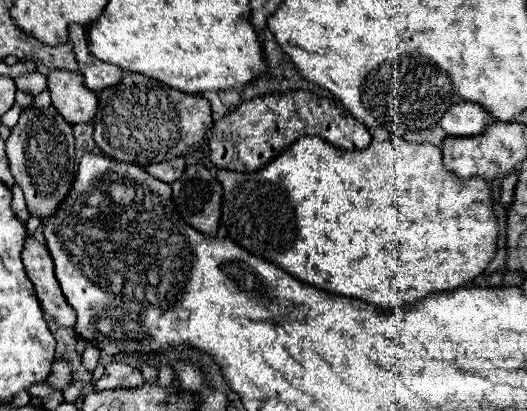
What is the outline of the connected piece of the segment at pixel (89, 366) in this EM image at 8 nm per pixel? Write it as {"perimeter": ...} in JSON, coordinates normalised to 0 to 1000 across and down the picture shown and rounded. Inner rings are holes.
{"perimeter":[[[175,835],[167,837],[156,859],[157,888],[167,903],[176,905],[184,891],[190,861],[175,861]]]}

